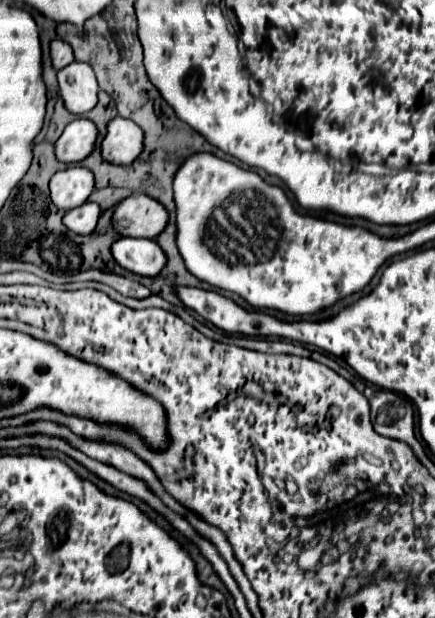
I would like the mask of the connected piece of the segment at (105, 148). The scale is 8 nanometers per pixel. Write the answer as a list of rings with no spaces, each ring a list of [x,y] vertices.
[[[114,117],[106,125],[106,135],[100,143],[102,157],[108,163],[128,165],[140,155],[140,141],[142,133],[134,121],[124,117]]]

